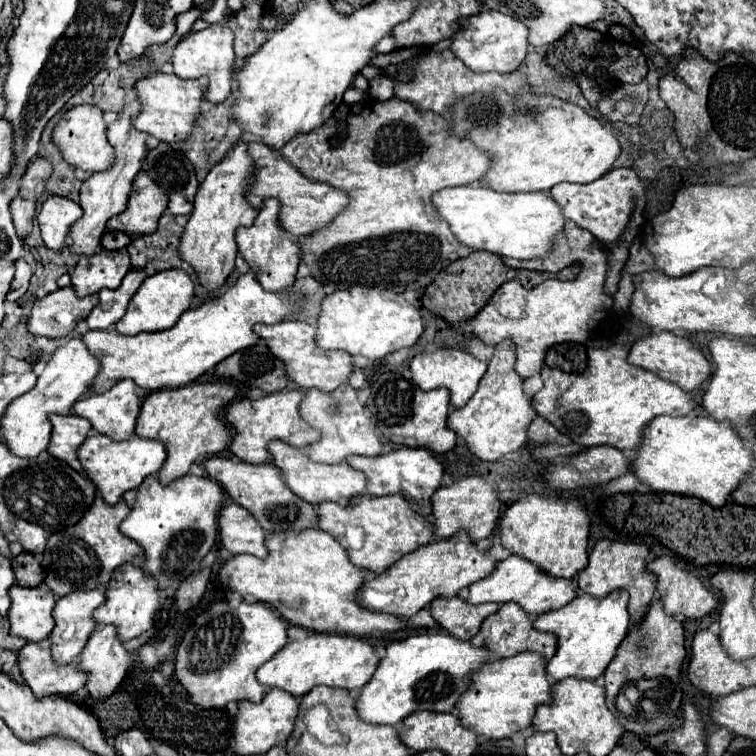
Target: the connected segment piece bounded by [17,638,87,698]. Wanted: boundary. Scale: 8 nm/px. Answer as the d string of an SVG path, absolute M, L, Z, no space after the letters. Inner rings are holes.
M51 640L27 642L17 652L19 668L37 698L43 696L71 696L87 682L87 674L77 664L57 664L51 656Z

